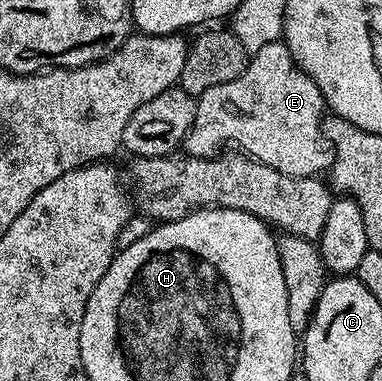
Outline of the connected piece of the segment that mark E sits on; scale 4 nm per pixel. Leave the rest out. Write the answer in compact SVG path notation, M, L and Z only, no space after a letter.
M275 41L253 53L248 66L237 78L226 80L226 84L218 84L215 88L206 88L206 92L199 94L194 124L184 138L182 150L189 158L211 158L225 147L239 148L257 162L278 168L278 172L307 178L320 176L332 165L333 148L322 132L325 113L324 97L318 84L314 84L314 80L310 80L310 76L306 76L303 68L296 64L283 41Z

